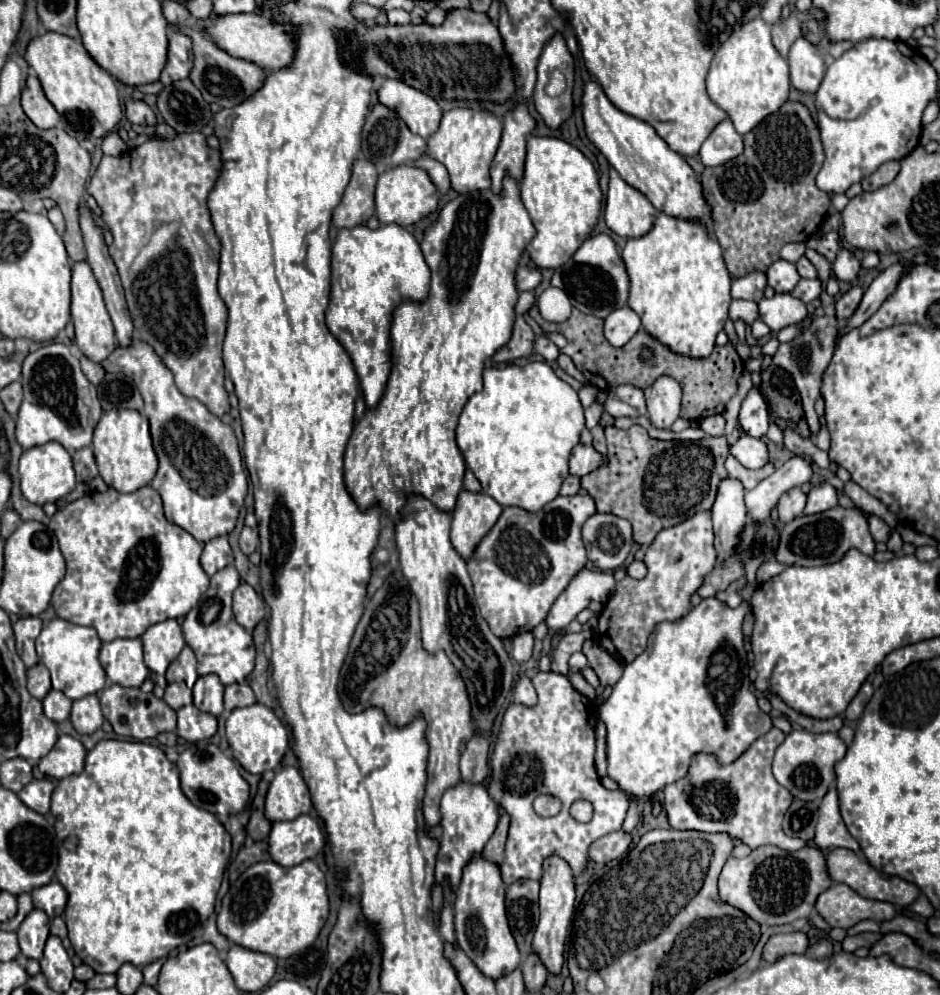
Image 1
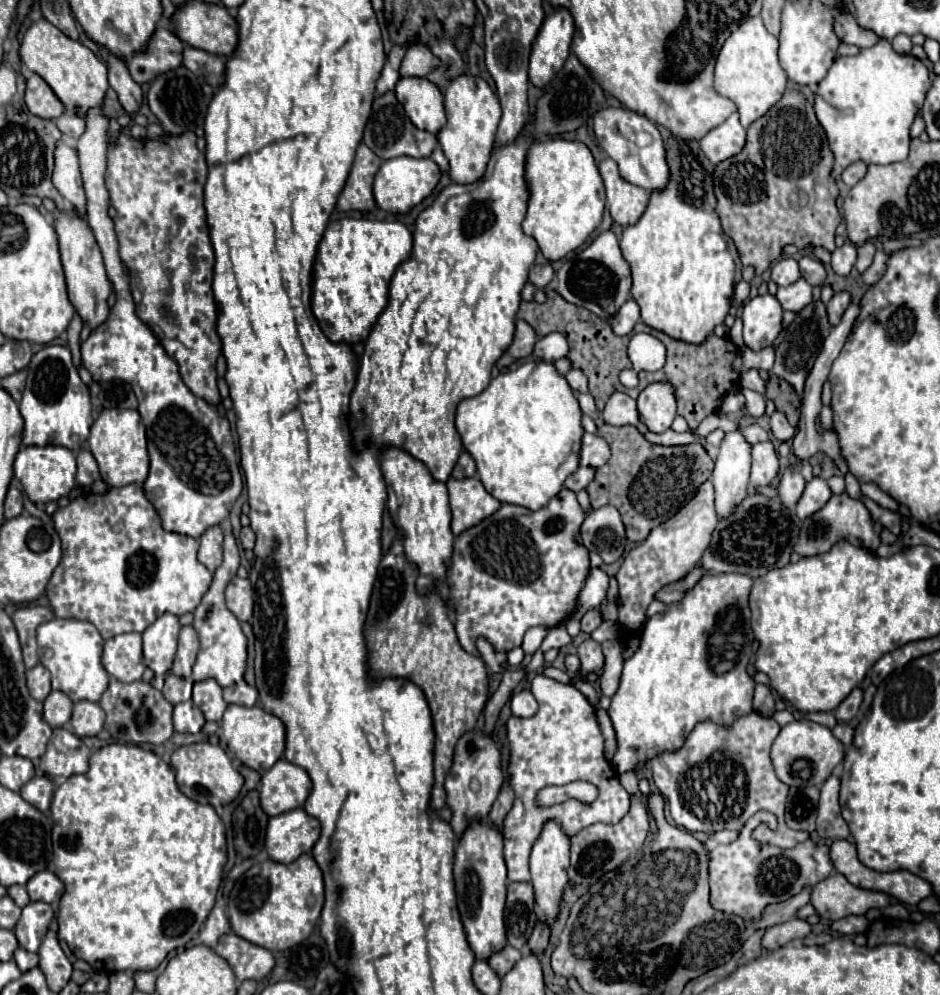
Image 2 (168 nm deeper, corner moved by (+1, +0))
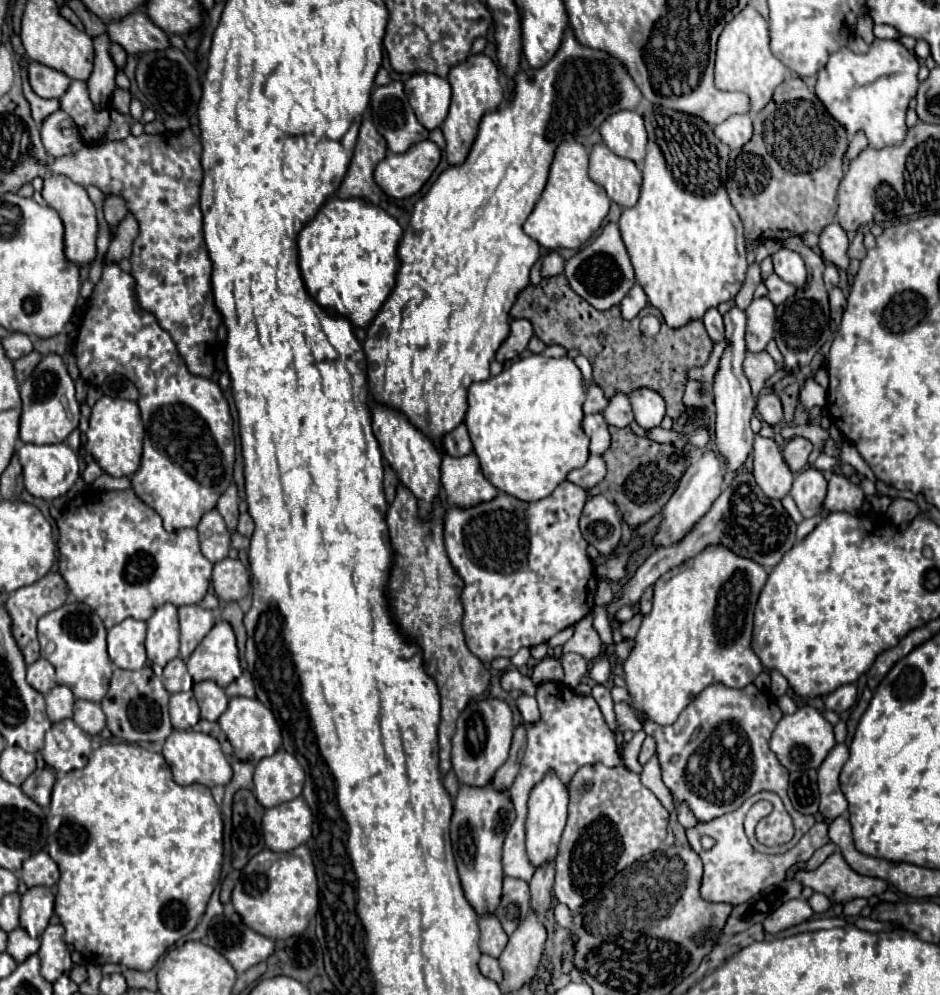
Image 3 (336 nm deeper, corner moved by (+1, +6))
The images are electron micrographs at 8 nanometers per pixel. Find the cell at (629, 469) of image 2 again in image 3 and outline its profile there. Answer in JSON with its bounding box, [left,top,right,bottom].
[589,427,685,529]

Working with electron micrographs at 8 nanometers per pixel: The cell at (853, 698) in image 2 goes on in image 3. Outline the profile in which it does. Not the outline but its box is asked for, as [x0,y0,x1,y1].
[825,685,857,713]

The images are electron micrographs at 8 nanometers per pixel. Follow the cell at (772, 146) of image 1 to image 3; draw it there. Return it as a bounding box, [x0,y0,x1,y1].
[727,77,849,243]

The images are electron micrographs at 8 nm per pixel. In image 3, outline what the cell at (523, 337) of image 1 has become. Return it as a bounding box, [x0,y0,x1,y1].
[495,319,533,363]

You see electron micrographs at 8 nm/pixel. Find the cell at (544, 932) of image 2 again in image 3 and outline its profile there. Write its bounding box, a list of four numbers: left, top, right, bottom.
[529,861,555,915]

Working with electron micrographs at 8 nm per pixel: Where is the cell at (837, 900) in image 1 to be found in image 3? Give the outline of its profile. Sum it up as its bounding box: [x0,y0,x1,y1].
[795,851,887,903]

